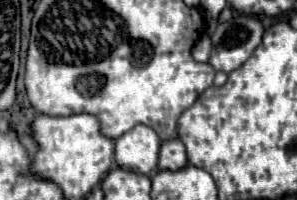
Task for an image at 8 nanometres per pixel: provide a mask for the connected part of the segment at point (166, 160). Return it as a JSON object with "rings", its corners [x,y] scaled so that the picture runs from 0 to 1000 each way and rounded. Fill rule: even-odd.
{"rings":[[[603,690],[549,700],[535,750],[535,840],[542,850],[596,850],[630,820],[630,760]]]}

